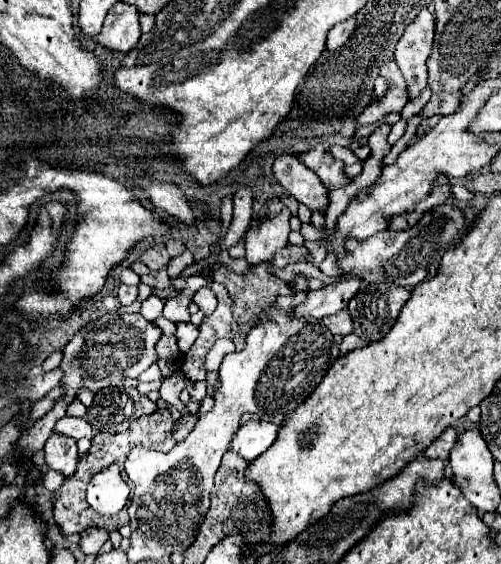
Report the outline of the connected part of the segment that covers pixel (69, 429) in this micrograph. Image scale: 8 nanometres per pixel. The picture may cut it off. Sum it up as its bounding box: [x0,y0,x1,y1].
[54,417,96,439]

